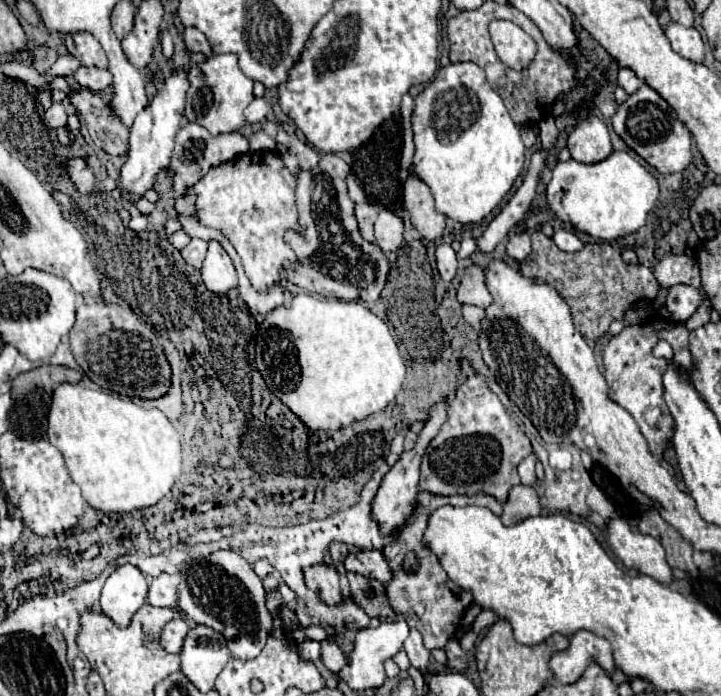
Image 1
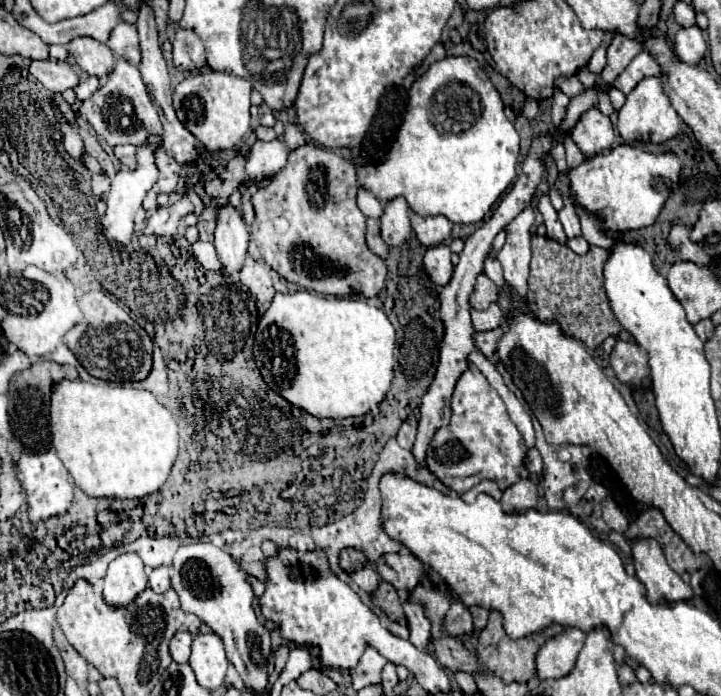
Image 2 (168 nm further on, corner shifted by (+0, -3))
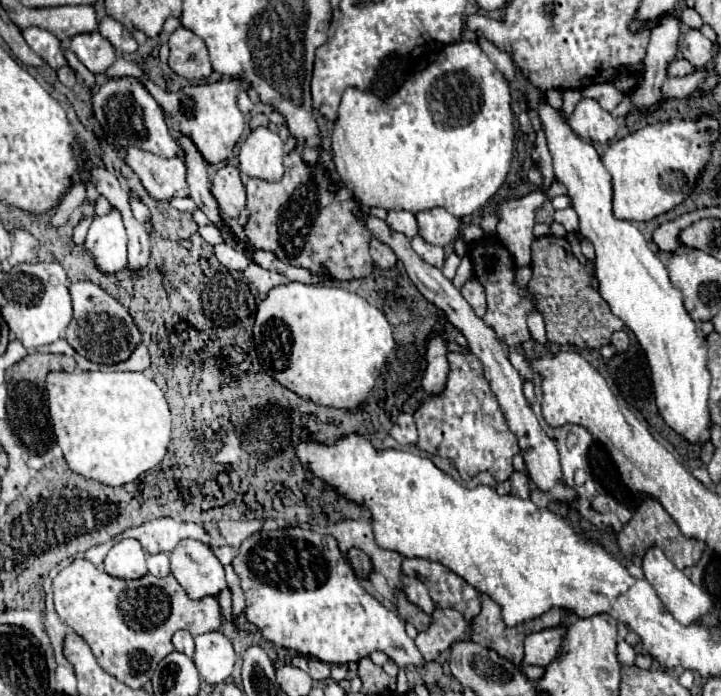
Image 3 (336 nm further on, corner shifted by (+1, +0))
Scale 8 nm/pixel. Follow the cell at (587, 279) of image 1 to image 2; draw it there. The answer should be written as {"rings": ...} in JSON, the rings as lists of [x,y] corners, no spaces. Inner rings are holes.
{"rings":[[[532,235],[532,263],[528,277],[530,311],[540,321],[560,321],[564,333],[576,337],[590,349],[602,345],[606,337],[618,335],[622,327],[612,313],[604,289],[606,261],[608,251],[600,247],[590,247],[586,255],[576,255],[572,249],[550,237]]]}

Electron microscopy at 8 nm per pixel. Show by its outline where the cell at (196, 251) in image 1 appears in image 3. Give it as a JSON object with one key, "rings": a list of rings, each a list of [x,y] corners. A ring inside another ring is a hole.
{"rings":[[[229,244],[215,246],[215,256],[229,270],[245,270],[249,266],[249,258],[243,252],[231,248]]]}

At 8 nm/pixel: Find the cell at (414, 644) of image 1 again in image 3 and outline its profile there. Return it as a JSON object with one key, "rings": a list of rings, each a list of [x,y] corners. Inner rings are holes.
{"rings":[[[403,574],[403,592],[407,594],[409,602],[415,602],[415,606],[425,610],[427,614],[431,614],[435,610],[431,598],[429,598],[429,590],[427,590],[427,586],[419,578]]]}

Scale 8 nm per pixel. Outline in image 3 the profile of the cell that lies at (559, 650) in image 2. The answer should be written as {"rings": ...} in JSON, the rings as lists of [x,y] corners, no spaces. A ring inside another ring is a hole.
{"rings":[[[547,628],[541,632],[531,632],[525,638],[525,664],[547,666],[561,650],[561,638],[565,628]]]}

